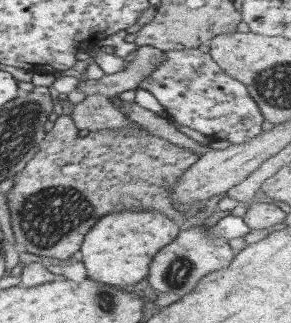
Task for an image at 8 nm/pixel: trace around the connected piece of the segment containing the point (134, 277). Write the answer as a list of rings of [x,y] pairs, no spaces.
[[[152,209],[122,210],[101,216],[80,247],[87,278],[116,289],[133,289],[147,278],[152,259],[178,236],[179,227],[180,222]]]

